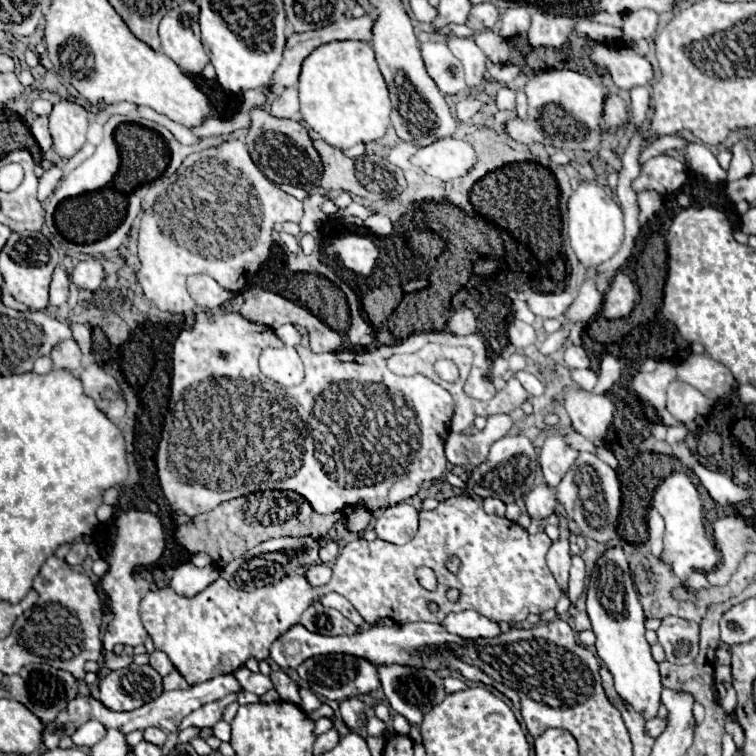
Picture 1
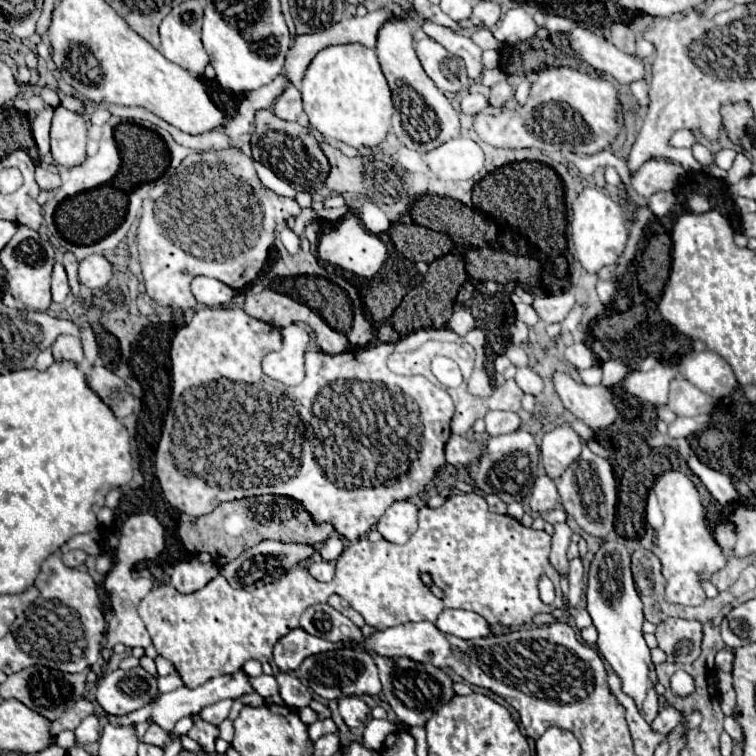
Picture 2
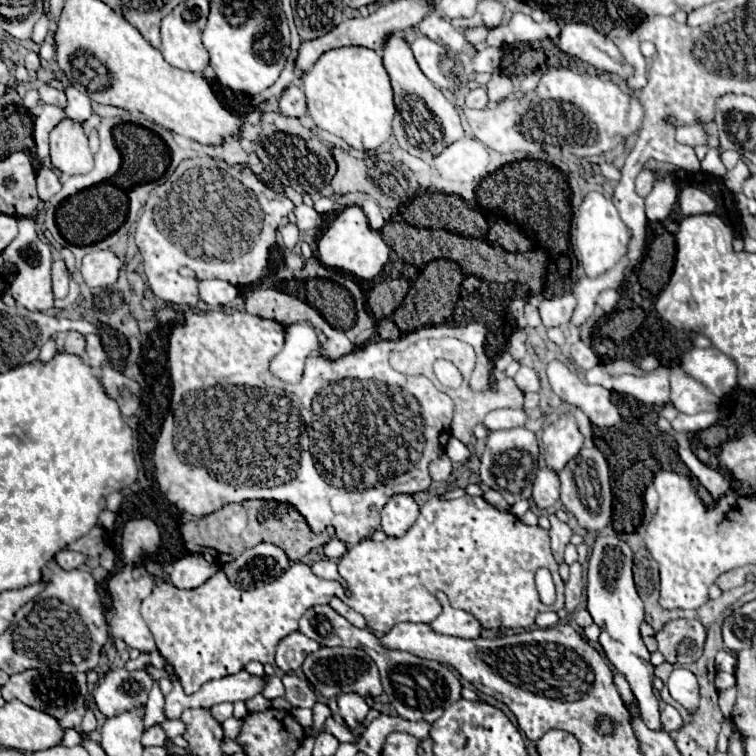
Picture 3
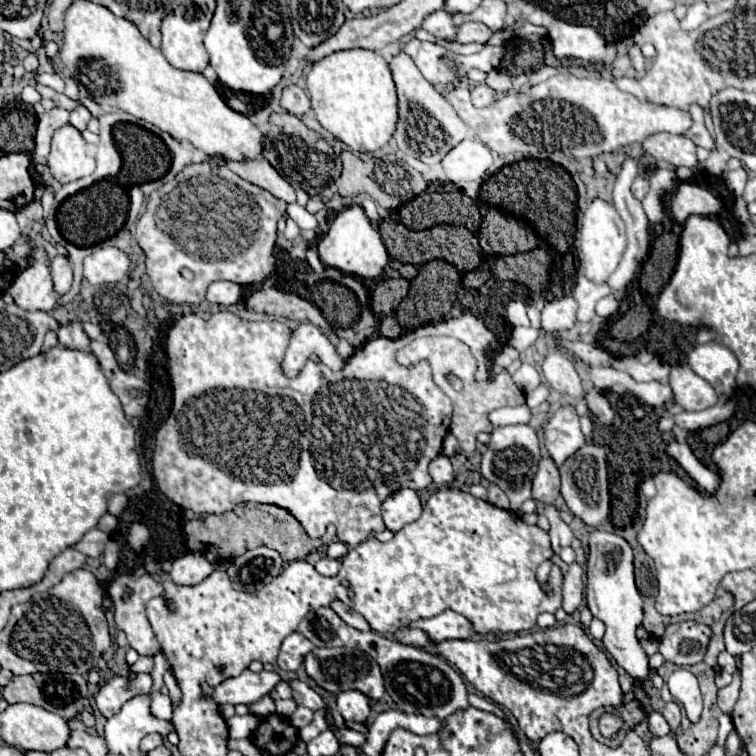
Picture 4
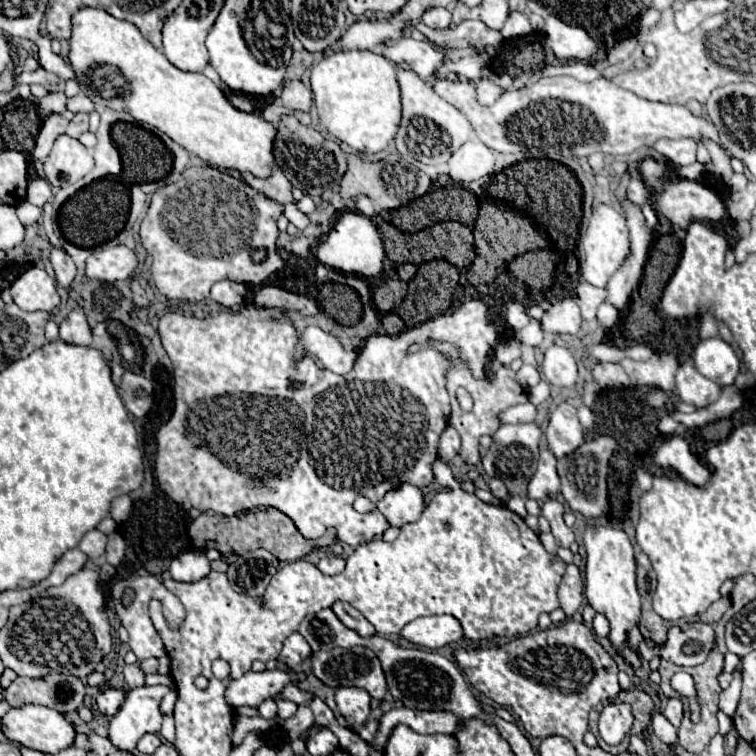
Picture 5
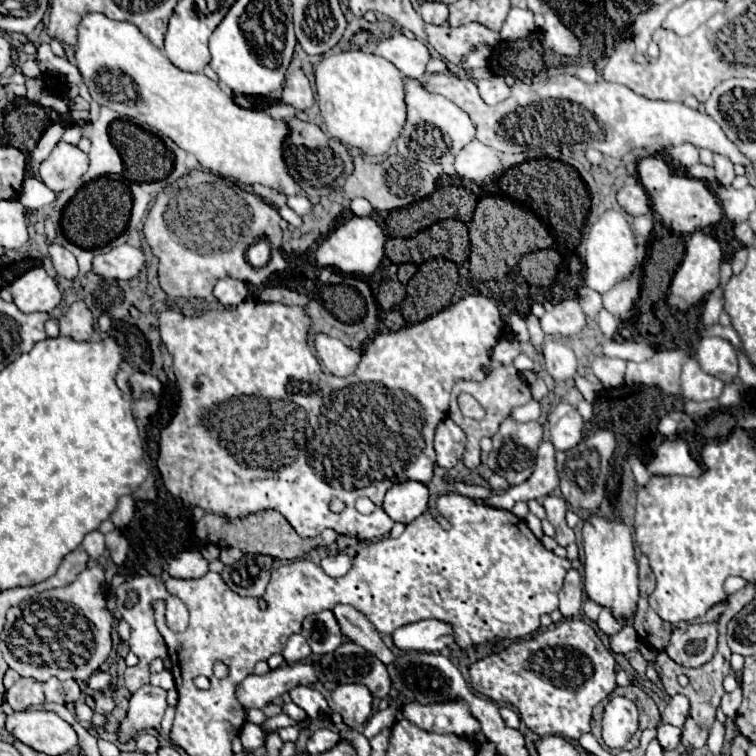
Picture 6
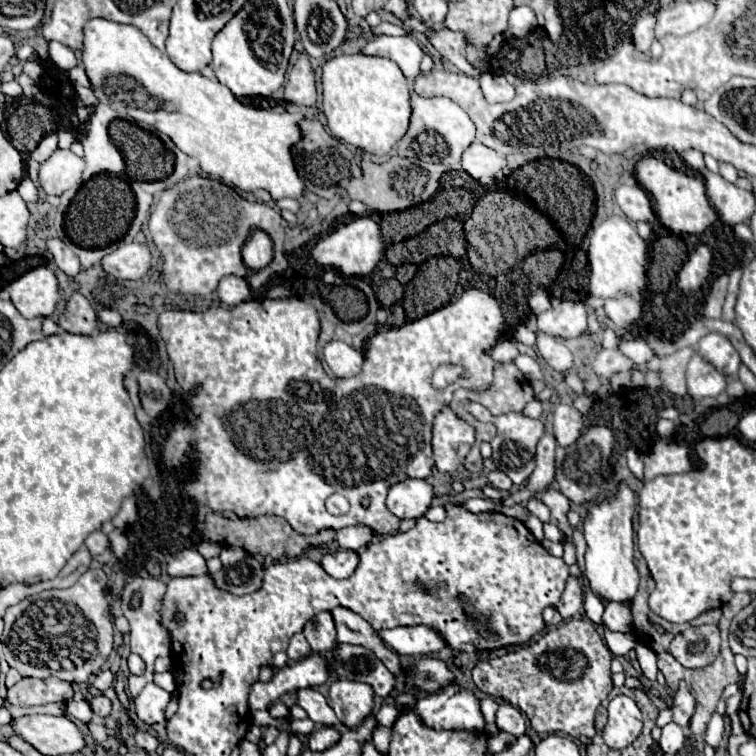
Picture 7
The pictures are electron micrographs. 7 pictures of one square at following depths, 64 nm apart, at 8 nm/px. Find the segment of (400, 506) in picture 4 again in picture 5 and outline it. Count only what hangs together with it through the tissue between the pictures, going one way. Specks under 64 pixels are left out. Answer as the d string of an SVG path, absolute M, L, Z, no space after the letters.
M400 484L398 488L390 490L382 500L377 503L359 495L354 502L354 508L361 513L378 509L392 526L404 526L408 522L416 522L424 510L424 492L414 484Z

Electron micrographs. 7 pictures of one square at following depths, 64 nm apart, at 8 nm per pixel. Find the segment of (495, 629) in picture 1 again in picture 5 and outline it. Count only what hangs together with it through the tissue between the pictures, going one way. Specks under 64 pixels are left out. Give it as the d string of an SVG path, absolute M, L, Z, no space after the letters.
M428 616L416 618L400 630L400 638L426 650L438 650L442 646L462 640L460 622L454 616Z

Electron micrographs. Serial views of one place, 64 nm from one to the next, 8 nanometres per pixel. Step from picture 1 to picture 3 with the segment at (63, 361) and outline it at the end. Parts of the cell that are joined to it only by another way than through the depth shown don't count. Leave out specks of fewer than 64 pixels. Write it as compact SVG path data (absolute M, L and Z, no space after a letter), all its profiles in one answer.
M60 332L56 334L56 346L58 352L68 352L68 354L78 354L86 356L86 338L80 332Z

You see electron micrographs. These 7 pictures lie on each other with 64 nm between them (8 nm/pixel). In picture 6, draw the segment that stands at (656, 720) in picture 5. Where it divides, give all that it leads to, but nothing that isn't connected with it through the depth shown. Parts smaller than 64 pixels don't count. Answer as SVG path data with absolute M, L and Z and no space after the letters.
M660 724L658 726L658 742L664 750L676 750L682 740L682 728L670 726L670 724Z

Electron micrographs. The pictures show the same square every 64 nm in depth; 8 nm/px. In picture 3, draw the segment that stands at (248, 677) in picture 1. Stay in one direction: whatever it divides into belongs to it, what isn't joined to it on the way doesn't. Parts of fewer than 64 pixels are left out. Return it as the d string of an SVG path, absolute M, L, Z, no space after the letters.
M270 676L270 680L268 680L268 688L264 688L262 694L264 694L266 698L270 698L270 700L274 700L274 698L284 698L286 690L284 690L282 680L280 680L278 676Z

